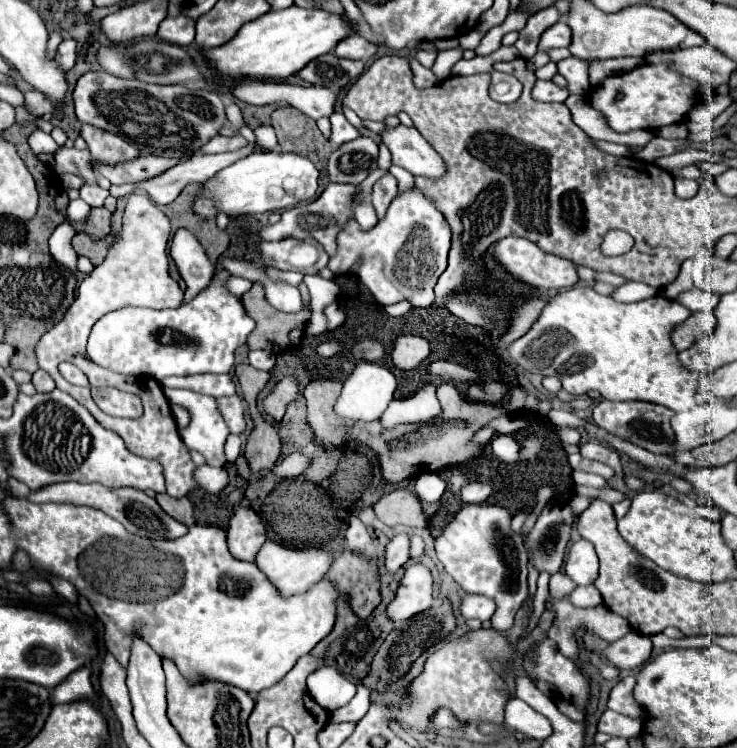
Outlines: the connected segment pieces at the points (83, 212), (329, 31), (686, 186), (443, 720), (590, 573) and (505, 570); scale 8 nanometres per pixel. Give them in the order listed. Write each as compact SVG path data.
M83 199L71 201L69 203L69 209L67 209L67 219L69 221L85 221L89 217L89 209L91 207Z
M291 5L287 9L269 11L259 19L245 23L239 33L217 49L203 51L209 63L225 75L257 77L257 79L285 79L303 69L309 61L331 53L339 41L353 35L353 23L347 15L335 15L323 9L303 9Z
M675 177L675 195L681 199L689 199L699 191L699 183L693 179L683 179L683 177Z
M440 709L434 716L434 725L441 728L457 729L459 721L447 709Z
M587 539L575 541L565 559L565 573L577 583L587 585L597 579L597 553L595 547Z
M466 504L435 539L436 556L445 571L461 585L465 593L485 595L495 601L497 611L491 617L491 627L507 631L513 627L513 615L528 598L528 570L511 553L505 553L505 541L513 515L499 505Z

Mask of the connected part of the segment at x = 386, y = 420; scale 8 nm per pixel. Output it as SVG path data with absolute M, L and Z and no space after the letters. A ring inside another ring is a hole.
M425 383L411 399L391 403L381 417L385 429L393 429L399 423L417 423L429 421L441 415L441 405L435 397L435 385Z

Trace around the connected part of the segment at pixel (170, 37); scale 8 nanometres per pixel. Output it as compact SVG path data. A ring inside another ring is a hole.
M185 15L165 17L165 19L159 23L157 37L161 37L163 41L173 41L175 45L187 47L187 45L191 45L193 39L195 39L195 19L185 17Z

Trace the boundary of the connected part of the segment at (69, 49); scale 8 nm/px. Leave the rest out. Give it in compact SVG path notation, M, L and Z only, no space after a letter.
M65 39L59 47L57 47L57 55L55 55L57 63L61 67L65 67L67 71L75 65L75 39Z

